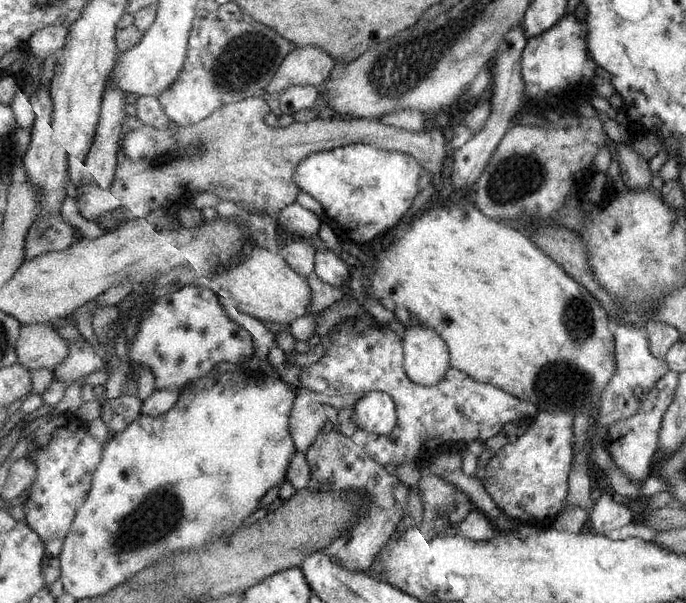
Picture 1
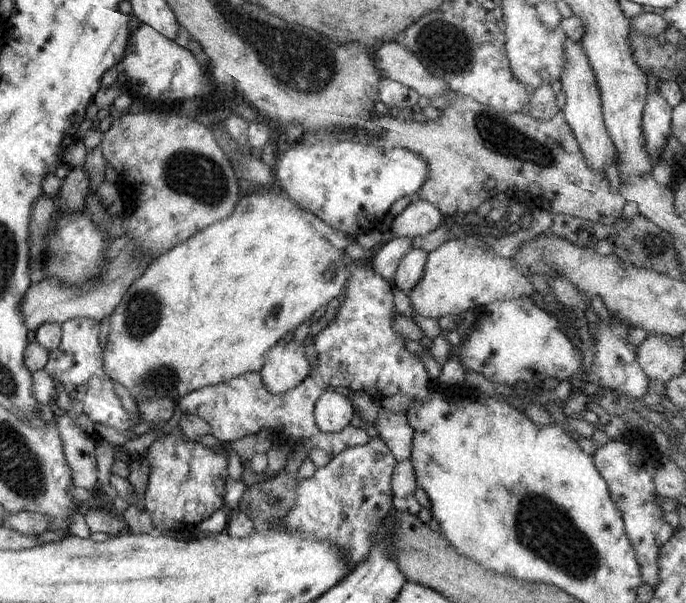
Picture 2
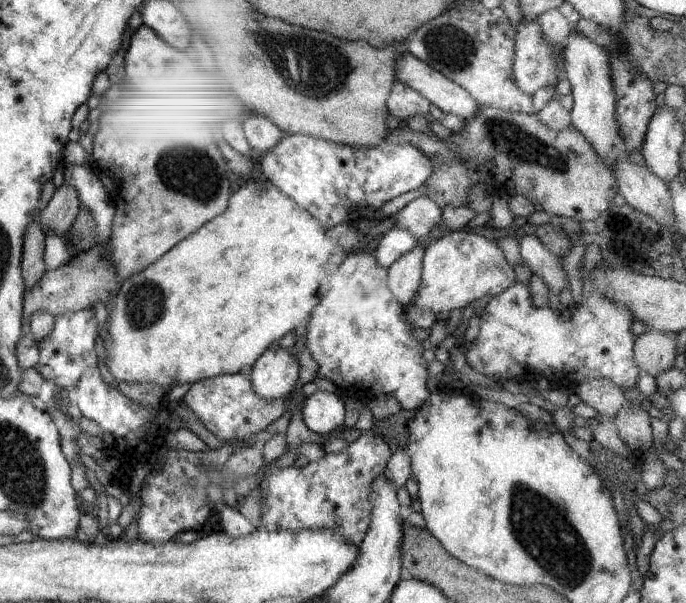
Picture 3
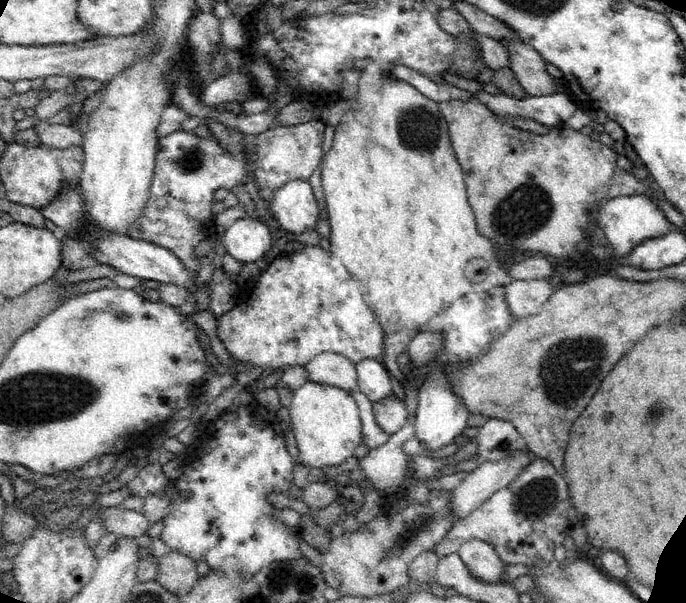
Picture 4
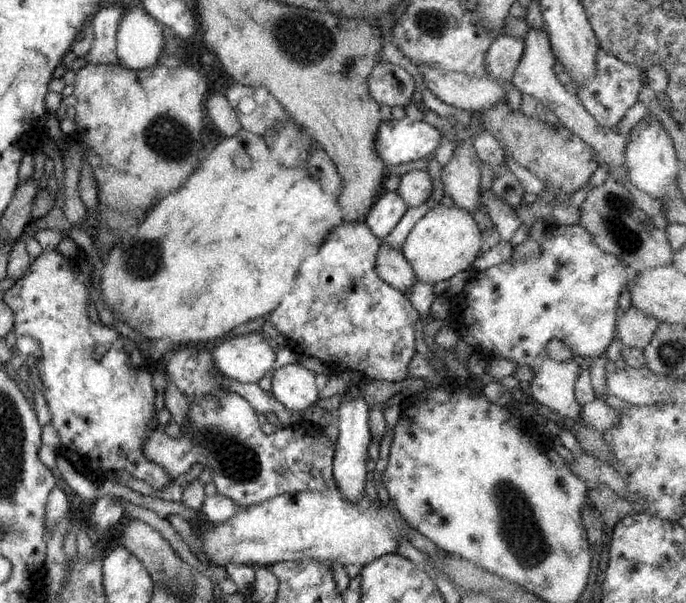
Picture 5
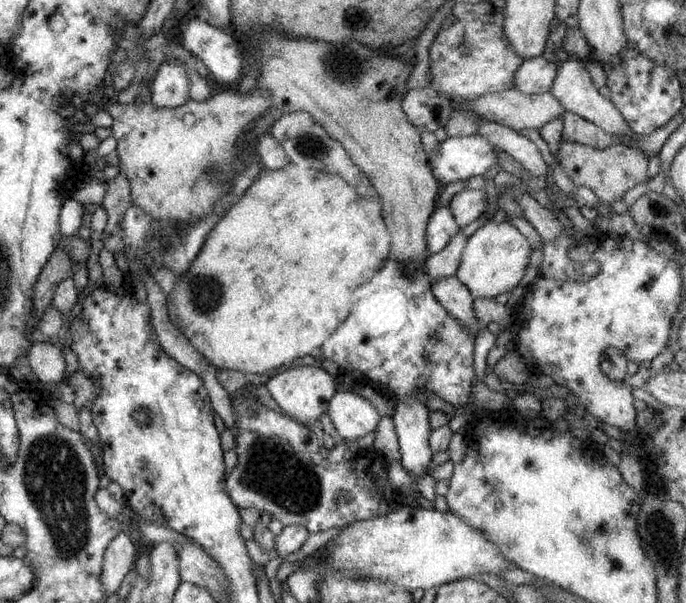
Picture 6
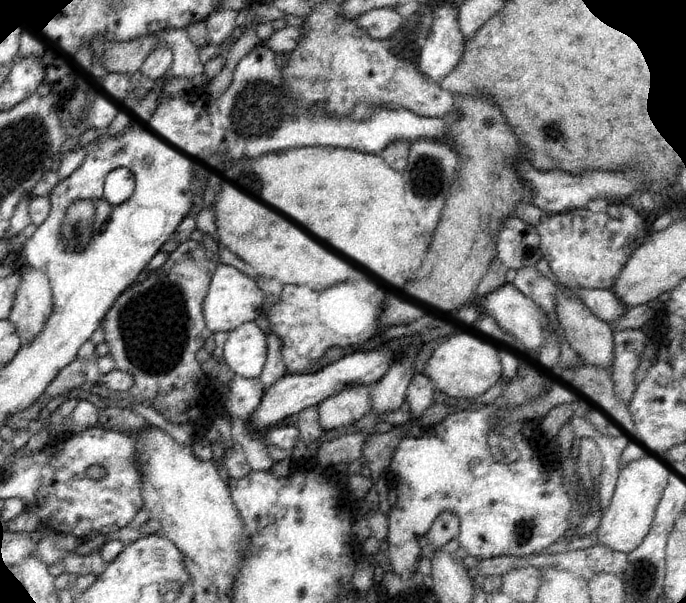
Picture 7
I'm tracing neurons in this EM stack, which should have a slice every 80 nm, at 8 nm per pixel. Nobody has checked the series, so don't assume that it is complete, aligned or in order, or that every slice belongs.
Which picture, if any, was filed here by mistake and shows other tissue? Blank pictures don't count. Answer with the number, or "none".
none

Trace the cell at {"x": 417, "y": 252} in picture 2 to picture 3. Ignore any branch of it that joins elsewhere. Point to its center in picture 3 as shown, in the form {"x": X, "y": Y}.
{"x": 404, "y": 277}

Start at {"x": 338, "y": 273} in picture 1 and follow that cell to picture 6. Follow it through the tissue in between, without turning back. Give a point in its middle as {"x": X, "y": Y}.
{"x": 442, "y": 228}

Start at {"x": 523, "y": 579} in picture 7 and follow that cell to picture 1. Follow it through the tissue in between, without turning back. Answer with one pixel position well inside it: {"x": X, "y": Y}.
{"x": 38, "y": 348}

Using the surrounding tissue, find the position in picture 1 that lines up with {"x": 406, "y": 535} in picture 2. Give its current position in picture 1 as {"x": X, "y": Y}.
{"x": 294, "y": 522}

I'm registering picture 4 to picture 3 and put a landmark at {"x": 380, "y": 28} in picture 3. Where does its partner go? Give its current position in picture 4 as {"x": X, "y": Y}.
{"x": 580, "y": 444}

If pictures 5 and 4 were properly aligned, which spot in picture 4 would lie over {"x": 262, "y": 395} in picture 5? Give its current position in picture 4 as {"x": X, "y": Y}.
{"x": 249, "y": 205}

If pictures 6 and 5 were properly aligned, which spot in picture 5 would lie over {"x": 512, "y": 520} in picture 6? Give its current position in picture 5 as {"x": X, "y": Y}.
{"x": 449, "y": 503}

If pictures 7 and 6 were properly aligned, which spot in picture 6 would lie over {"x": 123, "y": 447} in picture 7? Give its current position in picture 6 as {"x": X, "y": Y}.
{"x": 353, "y": 567}

